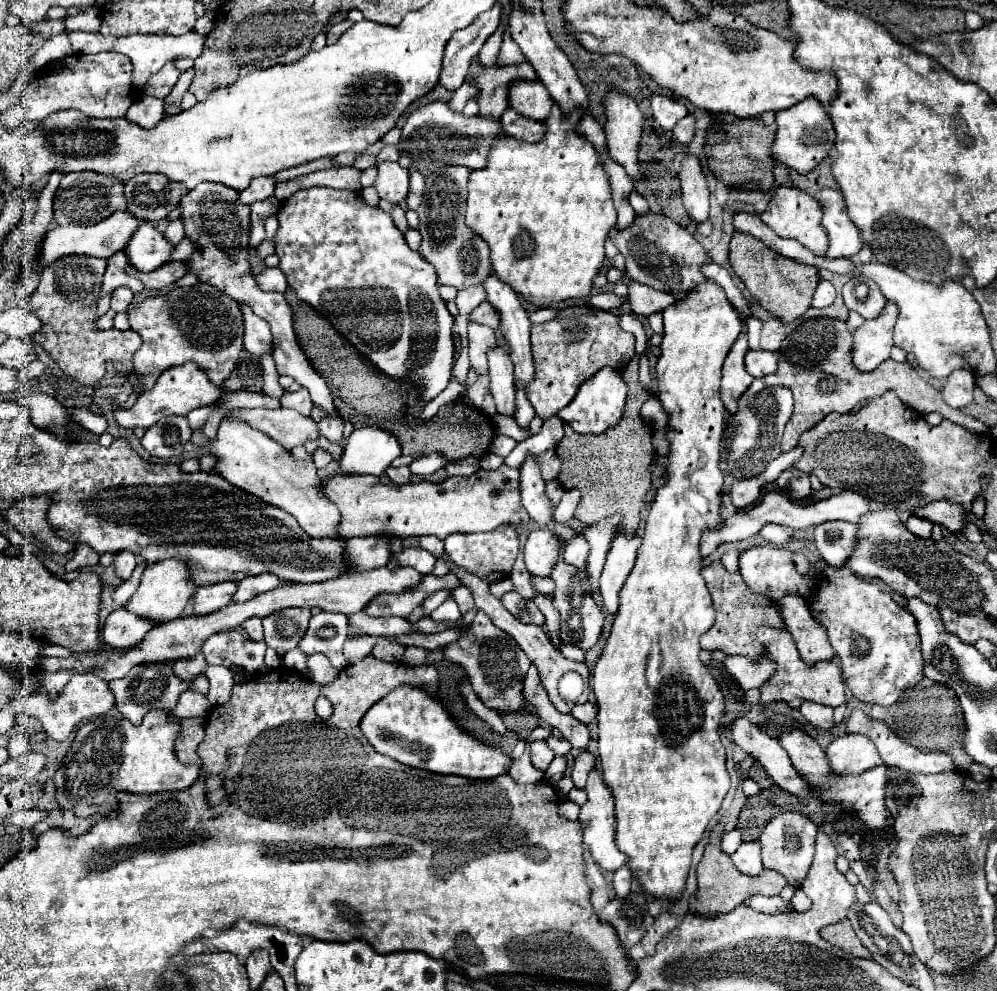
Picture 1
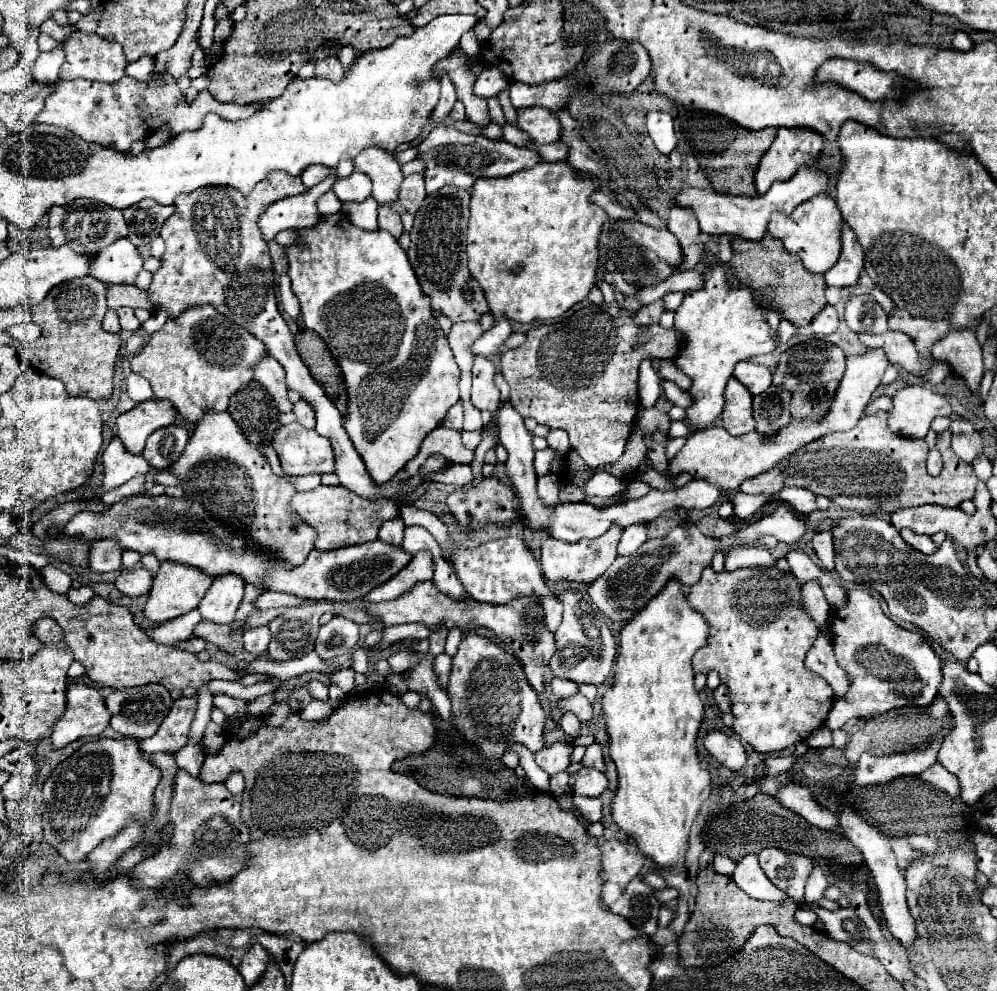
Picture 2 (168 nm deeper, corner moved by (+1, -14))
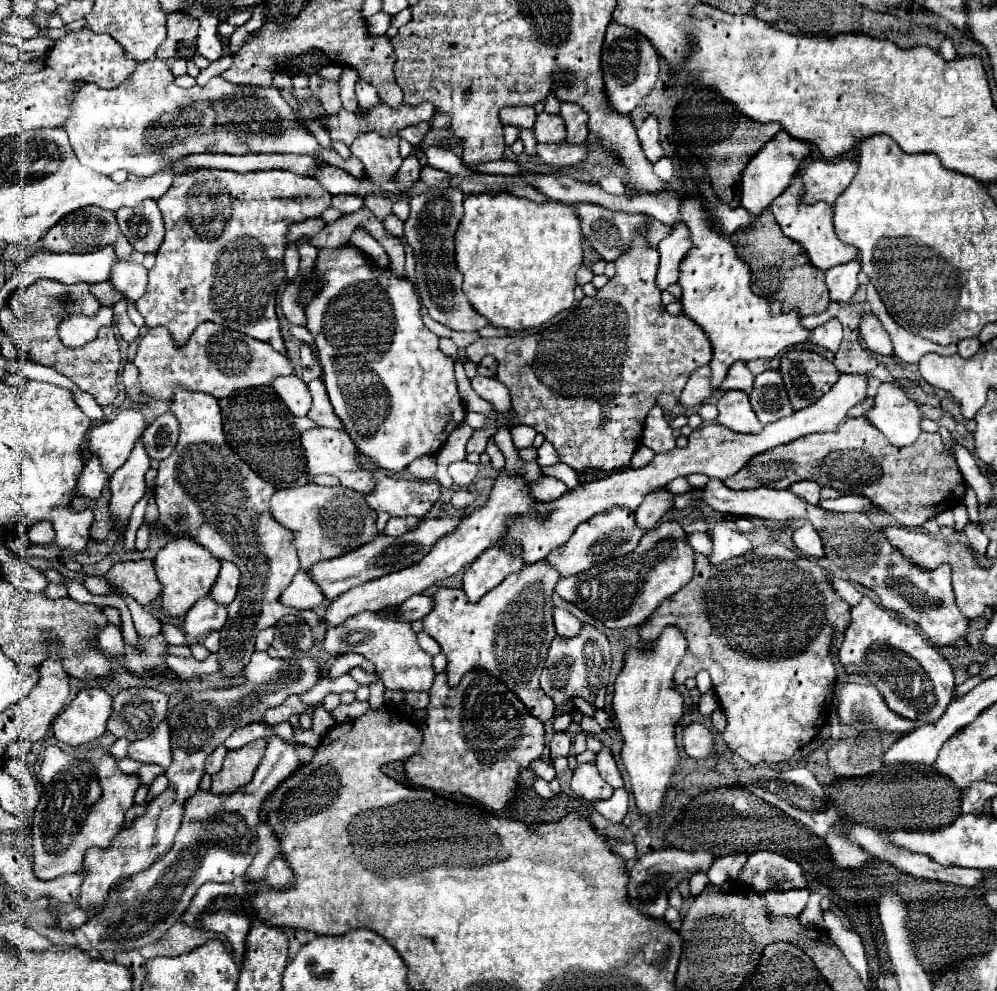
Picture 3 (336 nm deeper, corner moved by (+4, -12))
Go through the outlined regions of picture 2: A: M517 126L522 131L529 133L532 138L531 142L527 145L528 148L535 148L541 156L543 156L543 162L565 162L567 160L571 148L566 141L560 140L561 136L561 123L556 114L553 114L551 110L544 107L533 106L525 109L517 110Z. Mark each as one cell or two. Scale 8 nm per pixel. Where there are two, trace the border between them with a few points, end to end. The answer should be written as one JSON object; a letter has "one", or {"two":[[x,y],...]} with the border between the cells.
{"A":{"two":[[559,140],[542,145],[531,142]]}}

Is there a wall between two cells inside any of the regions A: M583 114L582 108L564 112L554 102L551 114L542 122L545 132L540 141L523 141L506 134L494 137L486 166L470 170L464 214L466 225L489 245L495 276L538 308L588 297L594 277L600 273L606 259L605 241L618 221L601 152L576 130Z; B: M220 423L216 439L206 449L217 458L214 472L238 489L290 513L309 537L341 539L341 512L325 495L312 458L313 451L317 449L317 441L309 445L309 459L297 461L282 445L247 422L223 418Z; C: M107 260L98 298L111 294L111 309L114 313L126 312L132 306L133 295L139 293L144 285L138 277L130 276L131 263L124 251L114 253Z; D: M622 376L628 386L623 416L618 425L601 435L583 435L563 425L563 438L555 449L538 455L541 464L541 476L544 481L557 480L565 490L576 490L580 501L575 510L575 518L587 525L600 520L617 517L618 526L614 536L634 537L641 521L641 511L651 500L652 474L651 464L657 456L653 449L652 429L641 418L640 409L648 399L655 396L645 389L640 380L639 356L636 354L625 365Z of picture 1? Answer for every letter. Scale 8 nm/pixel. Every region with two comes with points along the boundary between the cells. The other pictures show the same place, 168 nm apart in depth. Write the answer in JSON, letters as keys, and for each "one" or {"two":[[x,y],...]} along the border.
{"A":"one","B":"one","C":{"two":[[109,293],[114,288],[126,286],[133,294]]},"D":{"two":[[554,449],[561,461],[556,479]]}}

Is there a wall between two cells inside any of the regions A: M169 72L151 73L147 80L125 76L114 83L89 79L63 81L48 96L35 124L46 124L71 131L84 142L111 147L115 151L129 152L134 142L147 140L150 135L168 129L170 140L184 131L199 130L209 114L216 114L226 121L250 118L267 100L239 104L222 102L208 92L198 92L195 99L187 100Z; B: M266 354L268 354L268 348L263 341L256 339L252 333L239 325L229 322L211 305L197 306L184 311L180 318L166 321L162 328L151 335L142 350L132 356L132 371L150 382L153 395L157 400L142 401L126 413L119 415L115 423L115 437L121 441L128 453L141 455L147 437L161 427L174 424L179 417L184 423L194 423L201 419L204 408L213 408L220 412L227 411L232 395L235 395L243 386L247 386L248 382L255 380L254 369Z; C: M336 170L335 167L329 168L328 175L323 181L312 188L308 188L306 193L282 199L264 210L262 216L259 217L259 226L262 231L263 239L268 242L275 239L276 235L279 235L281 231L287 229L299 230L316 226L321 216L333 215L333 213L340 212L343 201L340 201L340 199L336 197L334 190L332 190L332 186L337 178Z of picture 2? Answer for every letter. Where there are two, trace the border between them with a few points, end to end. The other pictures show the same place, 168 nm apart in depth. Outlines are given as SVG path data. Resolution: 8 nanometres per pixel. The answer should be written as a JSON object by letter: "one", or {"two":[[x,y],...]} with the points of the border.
{"A":"one","B":{"two":[[157,400],[167,400],[177,410],[179,416]]},"C":{"two":[[331,190],[325,190],[316,199],[316,208],[321,215]]}}

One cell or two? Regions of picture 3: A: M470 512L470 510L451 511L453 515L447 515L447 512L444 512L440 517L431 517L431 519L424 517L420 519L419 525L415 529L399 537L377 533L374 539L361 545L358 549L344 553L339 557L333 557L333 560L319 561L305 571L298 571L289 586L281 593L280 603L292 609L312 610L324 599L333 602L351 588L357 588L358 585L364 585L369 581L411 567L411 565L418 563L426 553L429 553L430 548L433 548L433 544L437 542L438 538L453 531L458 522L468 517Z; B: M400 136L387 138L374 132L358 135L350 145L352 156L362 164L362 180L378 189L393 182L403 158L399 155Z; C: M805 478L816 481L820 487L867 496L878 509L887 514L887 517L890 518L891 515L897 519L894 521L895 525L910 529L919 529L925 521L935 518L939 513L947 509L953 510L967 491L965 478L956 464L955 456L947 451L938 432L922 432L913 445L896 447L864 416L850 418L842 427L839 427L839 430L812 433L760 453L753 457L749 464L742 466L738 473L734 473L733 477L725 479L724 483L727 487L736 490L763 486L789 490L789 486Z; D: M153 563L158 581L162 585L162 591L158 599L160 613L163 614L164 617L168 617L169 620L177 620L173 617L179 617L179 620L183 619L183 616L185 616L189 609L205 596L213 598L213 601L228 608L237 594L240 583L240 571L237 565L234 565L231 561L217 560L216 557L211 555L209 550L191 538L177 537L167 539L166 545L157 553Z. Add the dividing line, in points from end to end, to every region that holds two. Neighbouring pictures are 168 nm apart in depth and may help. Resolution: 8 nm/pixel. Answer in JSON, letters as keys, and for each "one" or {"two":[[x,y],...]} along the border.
{"A":{"two":[[305,571],[317,585],[325,598]]},"B":"one","C":"one","D":{"two":[[220,560],[218,573],[208,590],[208,595]]}}

